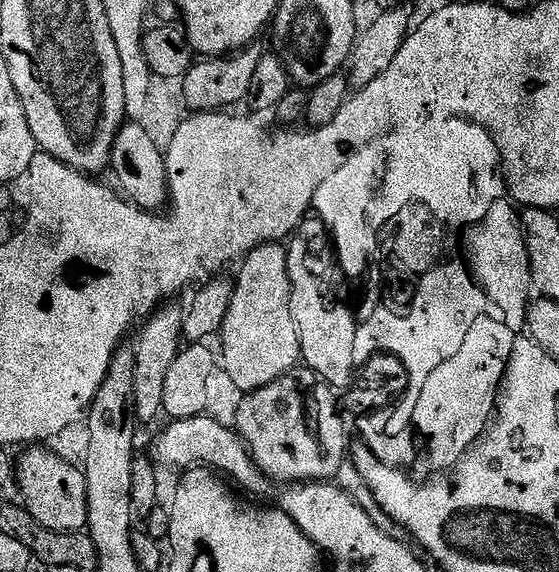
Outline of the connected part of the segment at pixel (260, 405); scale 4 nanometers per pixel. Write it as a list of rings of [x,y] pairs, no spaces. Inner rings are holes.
[[[297,368],[279,380],[258,390],[248,391],[237,406],[236,433],[245,443],[266,479],[274,478],[283,484],[308,484],[336,479],[339,468],[346,462],[345,422],[337,411],[334,387],[329,386],[318,374],[308,368]]]

